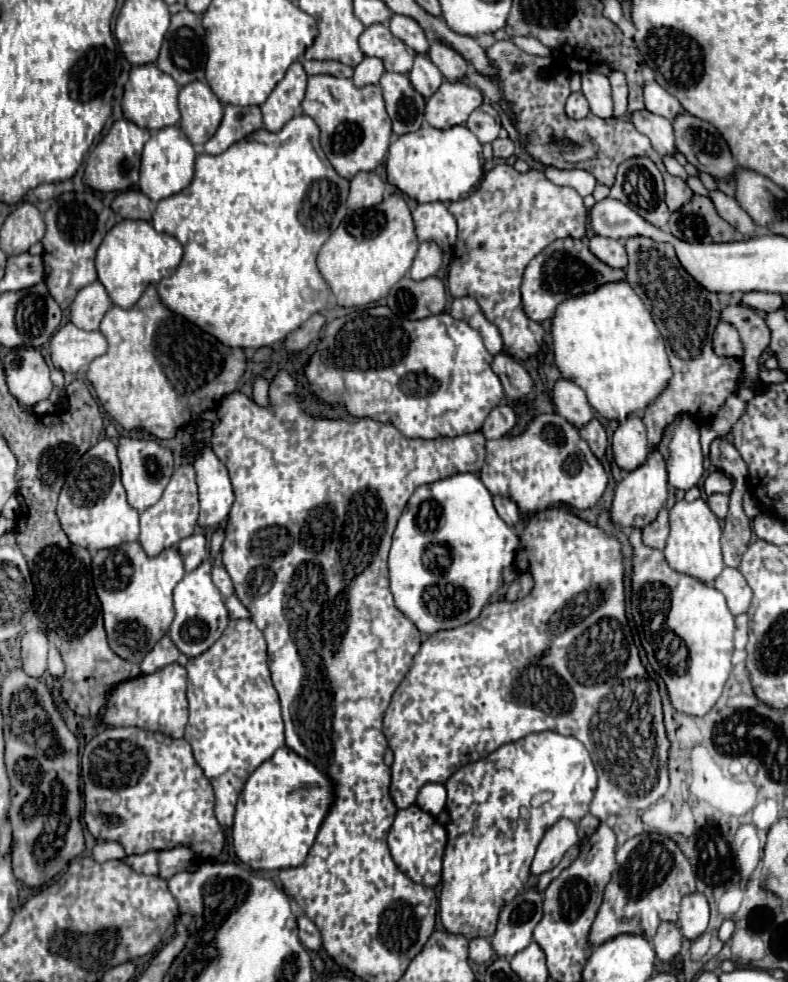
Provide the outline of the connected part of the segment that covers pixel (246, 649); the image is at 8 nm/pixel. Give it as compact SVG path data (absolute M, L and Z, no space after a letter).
M232 619L222 637L202 655L192 657L186 665L188 671L188 701L190 719L186 725L186 741L192 745L194 759L214 787L216 819L228 829L234 823L236 801L244 789L246 779L256 767L268 761L276 749L284 747L284 723L280 715L278 693L270 679L268 653L262 631L250 619Z

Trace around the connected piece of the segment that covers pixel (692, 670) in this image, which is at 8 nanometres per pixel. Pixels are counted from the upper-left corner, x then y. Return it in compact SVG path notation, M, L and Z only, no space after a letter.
M628 531L630 543L634 547L634 569L632 569L632 615L636 621L638 637L646 649L652 669L664 679L668 687L670 701L676 711L688 715L706 715L726 685L726 679L732 673L732 651L734 651L734 615L730 613L724 595L704 581L678 573L668 567L668 561L662 551L644 547L642 531Z

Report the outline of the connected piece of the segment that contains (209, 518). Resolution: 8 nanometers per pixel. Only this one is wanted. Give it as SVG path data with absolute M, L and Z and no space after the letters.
M206 445L200 455L194 459L196 481L200 491L200 527L216 527L220 525L234 503L234 491L228 477L226 465L214 455L214 451Z

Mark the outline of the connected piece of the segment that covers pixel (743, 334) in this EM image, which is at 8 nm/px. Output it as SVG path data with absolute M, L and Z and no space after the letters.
M746 305L726 307L722 311L722 319L732 323L738 329L740 339L744 343L742 363L744 363L744 371L748 375L748 383L740 389L738 395L744 401L750 401L754 395L752 385L758 383L758 359L770 343L770 329L768 329L764 317Z

